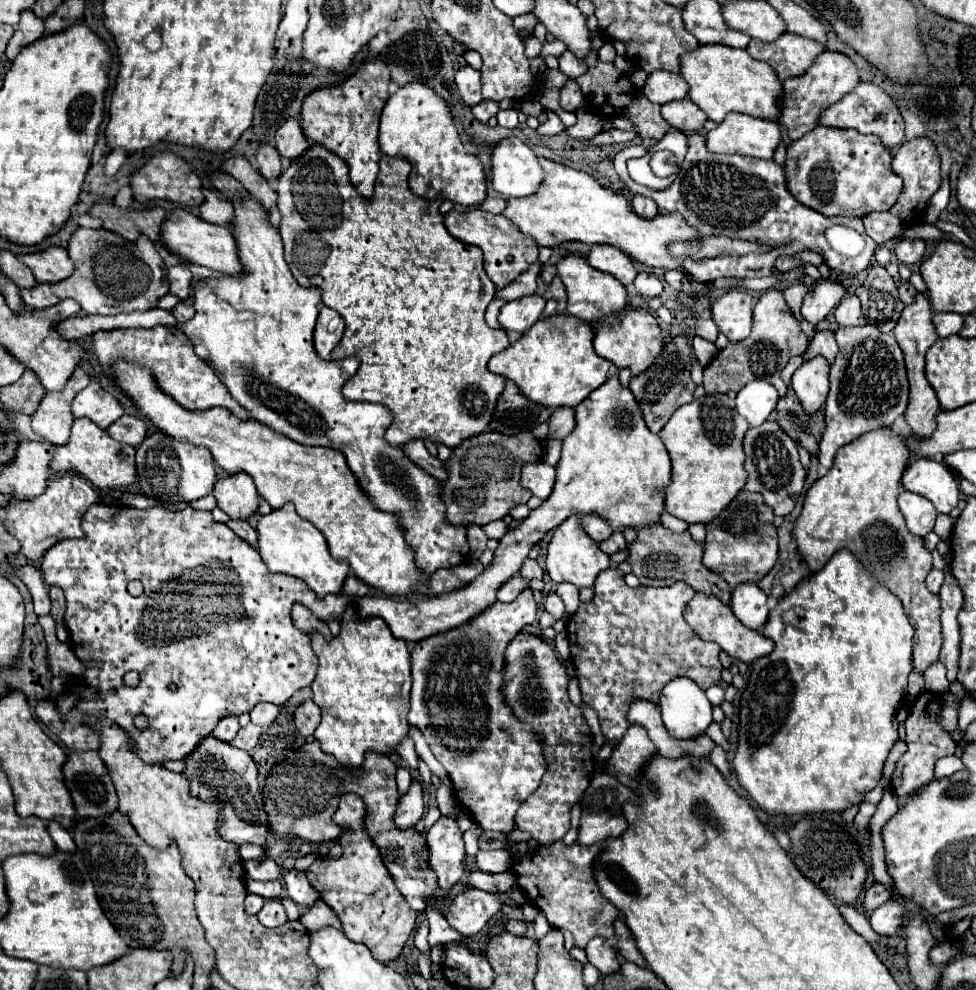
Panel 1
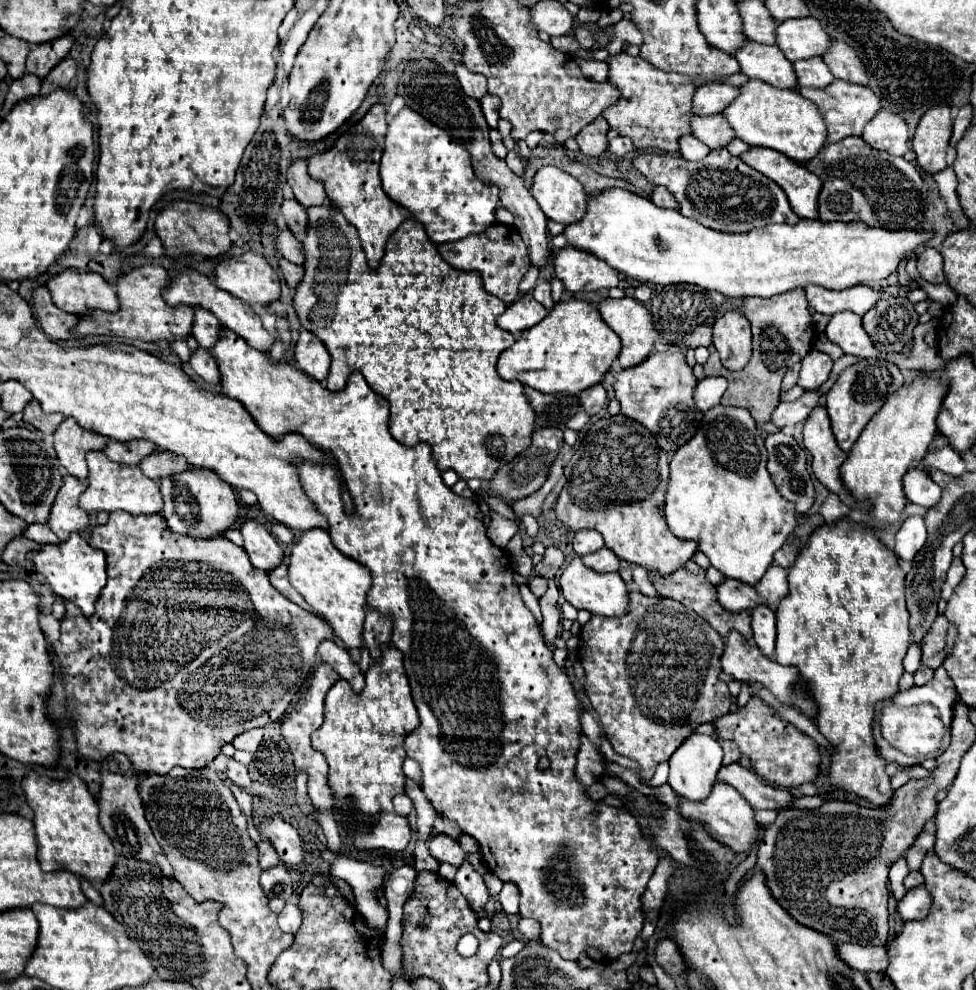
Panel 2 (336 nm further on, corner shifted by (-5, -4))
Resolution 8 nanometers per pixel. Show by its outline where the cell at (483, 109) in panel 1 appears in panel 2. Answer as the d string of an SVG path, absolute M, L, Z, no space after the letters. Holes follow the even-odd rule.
M486 94L482 100L480 100L480 104L482 104L482 112L484 112L484 116L486 116L486 122L488 122L488 126L490 128L496 128L496 124L498 124L498 108L500 108L500 98L494 98L494 96L490 96L490 94Z

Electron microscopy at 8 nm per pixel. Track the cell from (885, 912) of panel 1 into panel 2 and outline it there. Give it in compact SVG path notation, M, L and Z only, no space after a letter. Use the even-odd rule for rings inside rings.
M924 886L908 890L904 898L898 902L898 914L904 922L926 918L928 908L930 908L930 894L926 892Z

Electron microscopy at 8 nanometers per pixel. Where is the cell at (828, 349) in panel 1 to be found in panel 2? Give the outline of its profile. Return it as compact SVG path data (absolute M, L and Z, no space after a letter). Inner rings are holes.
M810 350L808 356L802 360L798 386L802 386L804 390L820 388L828 380L832 366L834 366L834 360L828 354L818 352L818 350Z

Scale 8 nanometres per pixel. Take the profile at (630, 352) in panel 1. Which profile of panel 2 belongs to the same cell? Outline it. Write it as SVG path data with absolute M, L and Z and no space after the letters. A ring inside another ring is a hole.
M652 352L638 366L624 368L620 372L610 370L610 374L616 378L614 392L620 400L620 412L644 424L656 436L662 450L674 452L680 444L688 442L692 434L696 434L702 412L692 400L696 378L682 352Z

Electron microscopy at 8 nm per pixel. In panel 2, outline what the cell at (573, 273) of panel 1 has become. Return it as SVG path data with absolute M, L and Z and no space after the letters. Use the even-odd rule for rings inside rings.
M604 298L598 304L602 320L620 336L620 366L640 364L654 350L654 324L646 306L634 298Z

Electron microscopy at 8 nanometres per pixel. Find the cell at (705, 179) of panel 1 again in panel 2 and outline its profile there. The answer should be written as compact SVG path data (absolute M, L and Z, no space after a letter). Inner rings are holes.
M726 148L712 150L704 160L690 162L666 152L640 152L632 160L634 168L646 176L650 184L664 184L676 198L682 216L694 218L706 228L720 232L748 232L768 224L796 224L800 216L792 210L784 190L756 172Z

